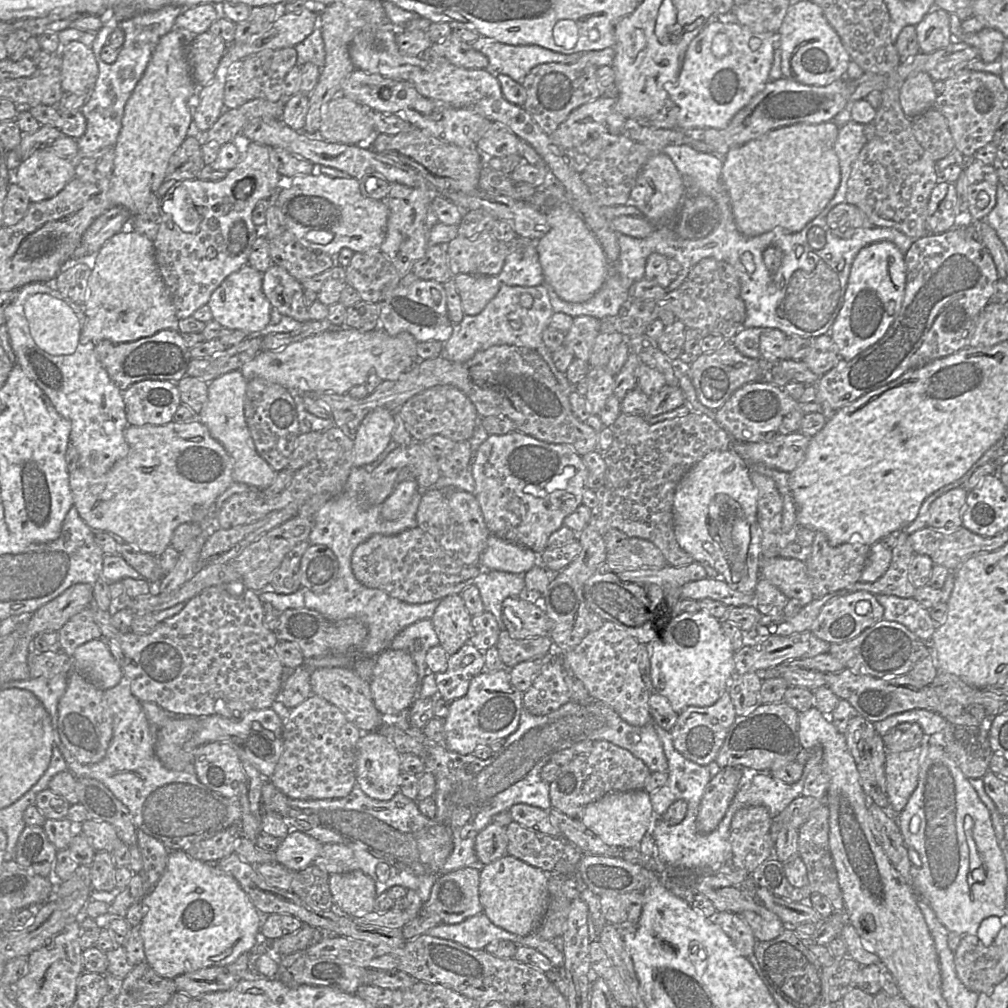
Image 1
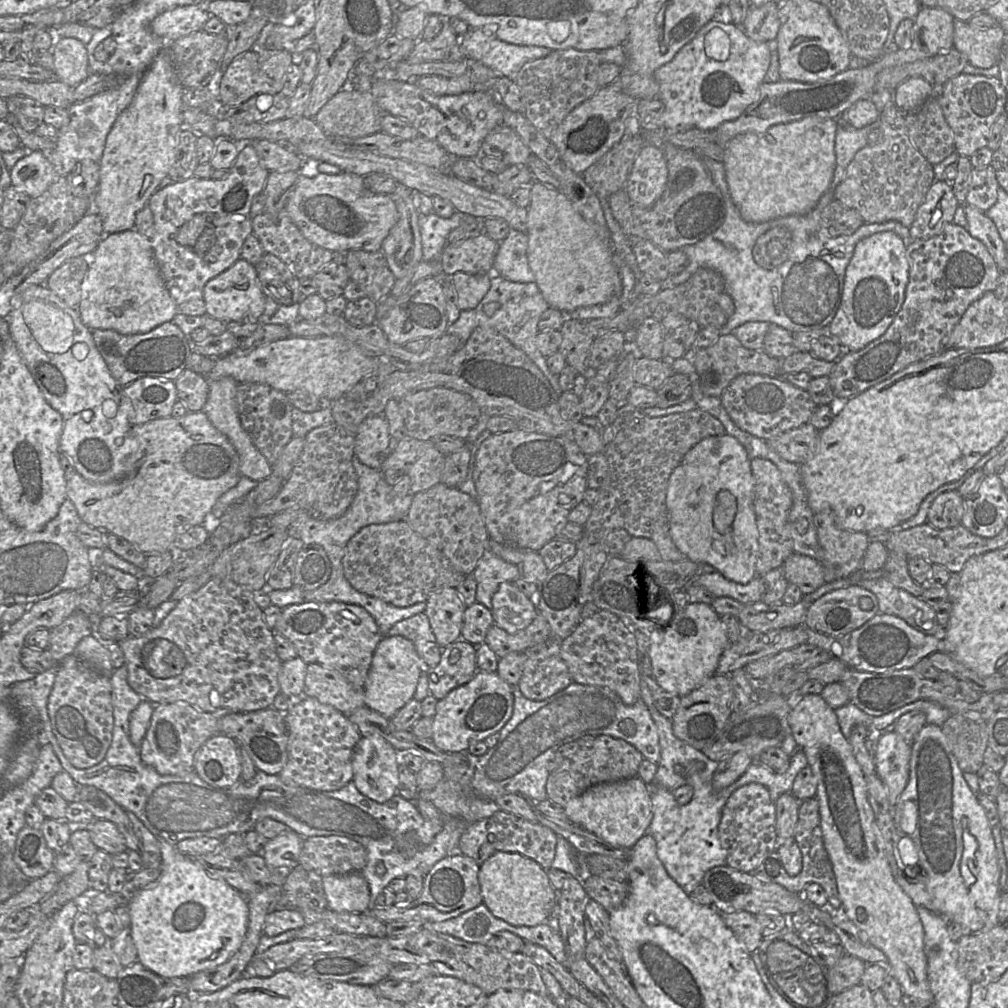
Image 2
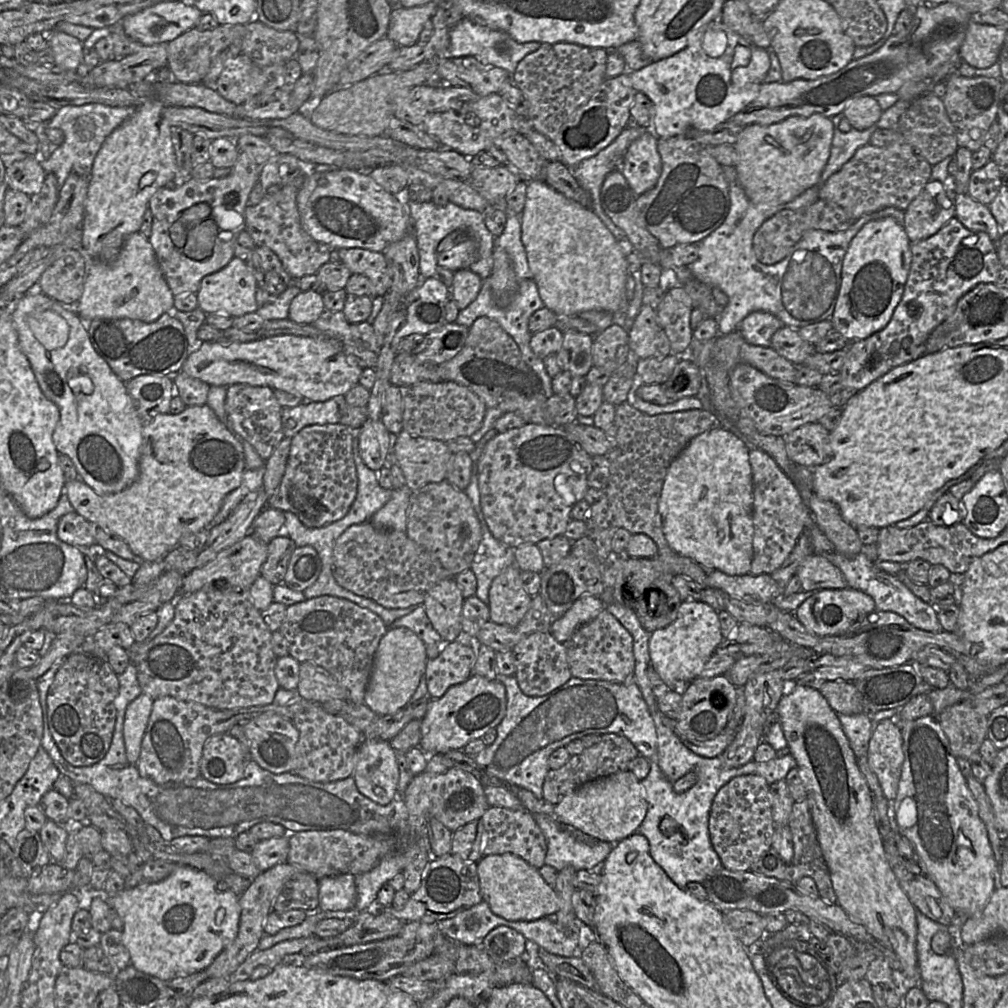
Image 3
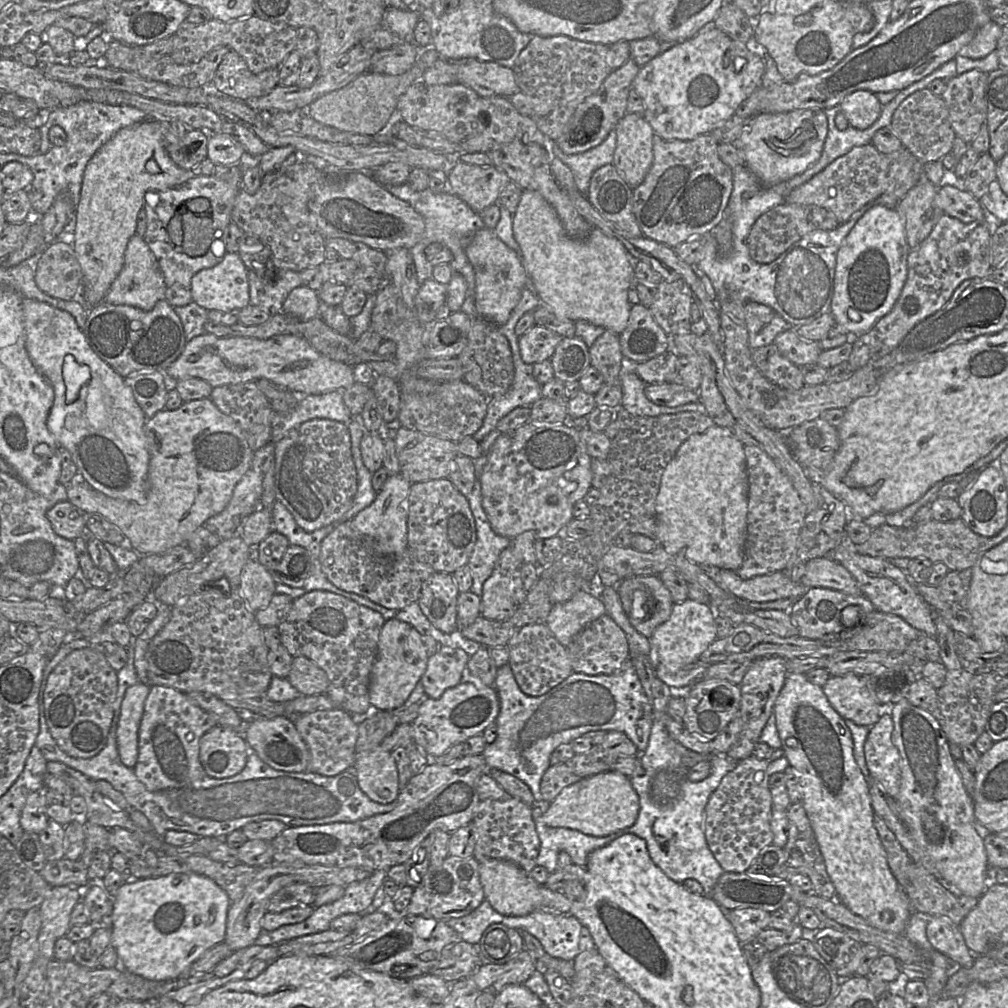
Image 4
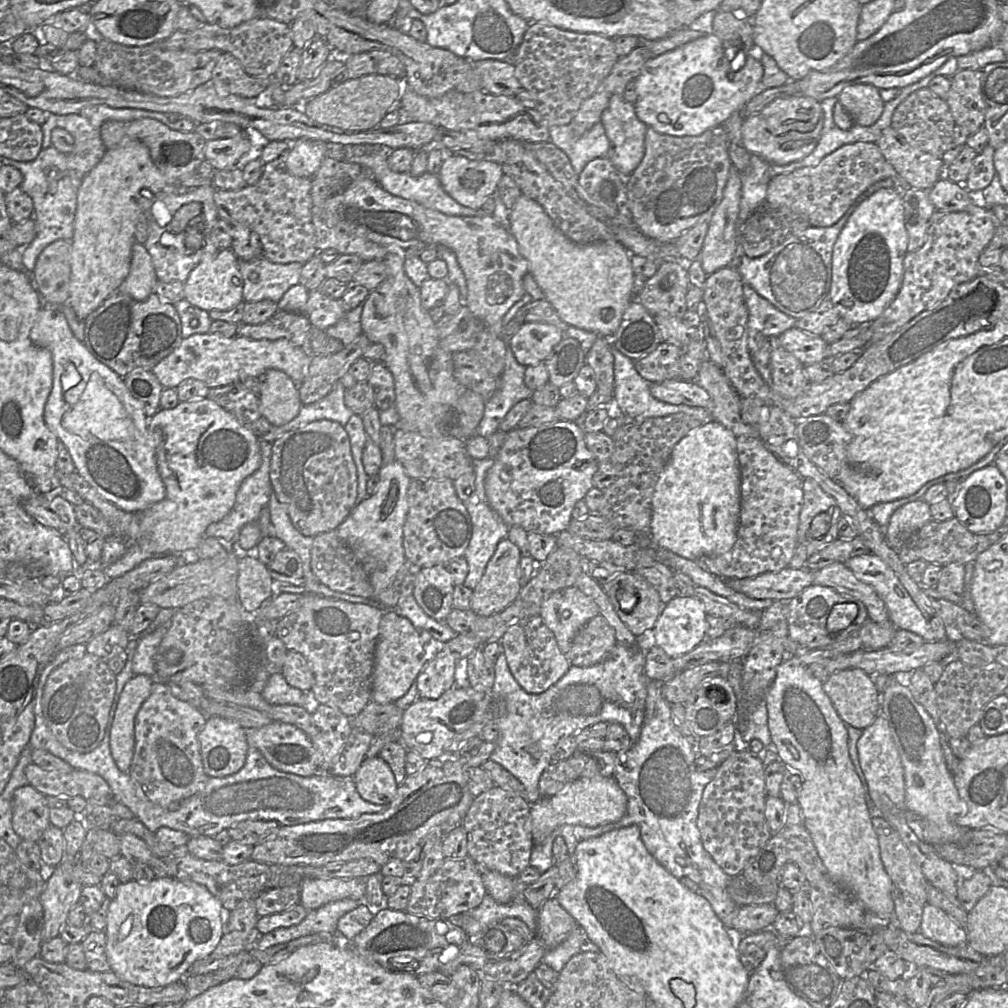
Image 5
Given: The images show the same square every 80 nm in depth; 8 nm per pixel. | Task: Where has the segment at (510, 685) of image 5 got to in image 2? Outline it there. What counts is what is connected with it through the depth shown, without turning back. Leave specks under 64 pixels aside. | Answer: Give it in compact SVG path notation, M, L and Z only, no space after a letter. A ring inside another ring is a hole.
M574 681L566 688L542 701L526 698L520 692L518 686L512 686L512 691L513 713L499 731L499 739L494 747L489 748L482 756L475 756L469 752L448 752L448 763L452 765L442 765L444 768L443 778L450 781L453 789L460 790L472 798L491 801L495 801L506 794L521 795L530 802L546 800L546 781L549 775L546 767L547 760L562 745L577 741L585 736L607 735L622 739L633 745L646 760L657 765L660 762L658 730L642 699L639 699L633 705L626 705L609 688L579 684Z

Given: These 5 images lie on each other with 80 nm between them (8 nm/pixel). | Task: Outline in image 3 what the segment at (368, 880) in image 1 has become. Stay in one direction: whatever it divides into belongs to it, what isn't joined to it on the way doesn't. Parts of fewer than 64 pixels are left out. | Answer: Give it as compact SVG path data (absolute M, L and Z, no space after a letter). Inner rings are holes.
M339 874L319 880L319 908L323 911L353 910L357 888L353 874Z

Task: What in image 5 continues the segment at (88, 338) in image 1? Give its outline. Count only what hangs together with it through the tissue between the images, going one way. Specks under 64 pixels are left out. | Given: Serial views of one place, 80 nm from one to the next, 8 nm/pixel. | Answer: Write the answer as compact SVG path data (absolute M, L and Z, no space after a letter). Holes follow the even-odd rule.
M135 242L132 246L129 274L117 291L137 301L144 301L155 293L157 282L158 278L150 254L143 244Z

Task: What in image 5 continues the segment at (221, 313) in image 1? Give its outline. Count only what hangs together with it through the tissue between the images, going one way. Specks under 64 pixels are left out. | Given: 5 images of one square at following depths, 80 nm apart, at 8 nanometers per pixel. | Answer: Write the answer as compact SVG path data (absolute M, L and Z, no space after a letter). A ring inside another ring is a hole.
M219 249L215 254L206 254L199 264L189 273L184 282L184 298L193 306L207 312L229 310L243 301L243 278L238 267L238 257L232 249Z

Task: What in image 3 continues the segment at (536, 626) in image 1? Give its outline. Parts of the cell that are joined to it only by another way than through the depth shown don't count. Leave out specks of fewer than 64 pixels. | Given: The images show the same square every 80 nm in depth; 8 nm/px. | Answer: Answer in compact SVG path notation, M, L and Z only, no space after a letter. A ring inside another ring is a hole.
M513 564L493 579L488 602L490 621L516 626L529 610L532 597L523 588L520 572Z

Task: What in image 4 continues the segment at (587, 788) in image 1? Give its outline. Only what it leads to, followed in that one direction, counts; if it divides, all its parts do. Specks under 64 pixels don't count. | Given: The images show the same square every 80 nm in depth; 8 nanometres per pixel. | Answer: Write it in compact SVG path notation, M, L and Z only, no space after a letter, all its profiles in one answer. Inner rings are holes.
M614 730L608 731L604 740L598 745L593 745L589 751L582 754L575 754L572 758L561 764L550 765L548 767L540 782L542 799L552 802L563 788L578 782L583 778L587 778L601 772L610 771L611 766L621 757L638 754L640 753L638 752L636 745L625 733Z

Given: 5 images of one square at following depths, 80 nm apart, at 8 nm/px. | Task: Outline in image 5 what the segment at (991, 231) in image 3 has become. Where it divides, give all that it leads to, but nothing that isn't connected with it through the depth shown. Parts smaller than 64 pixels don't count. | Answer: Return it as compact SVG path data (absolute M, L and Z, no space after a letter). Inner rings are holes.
M941 177L927 191L928 198L938 211L963 211L973 202L975 193L971 193L961 185Z

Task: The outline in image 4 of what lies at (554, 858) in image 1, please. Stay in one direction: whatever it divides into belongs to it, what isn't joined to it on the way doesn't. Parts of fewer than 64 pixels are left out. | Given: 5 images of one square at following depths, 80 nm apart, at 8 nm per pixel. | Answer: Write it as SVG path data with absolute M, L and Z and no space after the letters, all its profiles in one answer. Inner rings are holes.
M510 797L507 800L482 799L470 822L474 828L475 848L473 857L479 862L488 859L502 859L517 864L529 873L537 864L540 839L532 816L532 808L521 800Z

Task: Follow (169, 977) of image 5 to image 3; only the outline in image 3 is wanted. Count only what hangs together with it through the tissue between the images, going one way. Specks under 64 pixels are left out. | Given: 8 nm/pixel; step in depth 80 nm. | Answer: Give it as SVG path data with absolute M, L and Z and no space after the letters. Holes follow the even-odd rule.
M178 867L163 881L120 891L114 896L114 909L123 921L122 942L129 951L131 966L163 981L207 969L236 938L241 914L239 896L192 867Z

